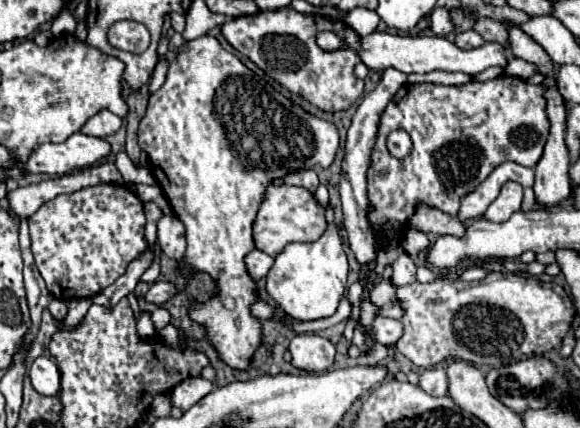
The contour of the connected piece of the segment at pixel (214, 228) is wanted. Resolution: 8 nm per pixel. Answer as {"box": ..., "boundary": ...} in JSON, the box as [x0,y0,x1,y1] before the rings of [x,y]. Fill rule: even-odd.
{"box":[137,34,339,370],"boundary":[[[205,34],[205,36],[195,38],[195,40],[185,42],[185,44],[179,48],[177,58],[169,64],[169,72],[167,72],[165,84],[163,84],[155,94],[149,96],[149,104],[147,104],[145,116],[143,116],[141,122],[139,122],[139,132],[137,132],[137,136],[139,136],[139,146],[141,146],[141,150],[145,150],[145,152],[149,154],[149,166],[151,166],[151,172],[153,172],[157,184],[163,188],[163,192],[165,192],[165,196],[167,196],[171,208],[173,208],[173,212],[181,218],[181,222],[183,222],[185,228],[187,228],[187,252],[185,252],[185,258],[181,260],[181,264],[183,264],[185,268],[195,268],[195,270],[207,272],[207,274],[217,282],[217,288],[219,288],[217,296],[213,296],[209,302],[205,302],[205,304],[201,304],[201,306],[199,306],[199,304],[193,304],[193,308],[191,308],[191,318],[193,318],[195,322],[207,326],[209,342],[217,348],[219,356],[221,356],[231,368],[235,368],[235,370],[247,370],[253,352],[255,352],[257,346],[261,344],[261,324],[259,324],[259,320],[257,320],[255,316],[249,314],[249,304],[257,300],[257,286],[255,286],[255,282],[251,280],[251,276],[247,274],[245,262],[243,262],[245,254],[251,252],[251,250],[255,248],[255,244],[253,244],[253,222],[255,222],[255,214],[257,214],[257,210],[259,210],[259,206],[261,206],[261,202],[263,202],[265,188],[267,188],[273,180],[281,180],[287,172],[301,170],[301,168],[317,168],[317,166],[319,166],[319,168],[327,168],[327,166],[333,162],[335,152],[337,152],[337,146],[339,146],[337,128],[335,128],[331,122],[321,120],[321,118],[317,118],[317,116],[311,116],[311,114],[307,114],[305,110],[301,110],[297,104],[289,102],[285,96],[281,96],[279,92],[275,92],[265,80],[261,80],[257,74],[253,74],[251,70],[247,70],[235,54],[227,52],[225,48],[221,48],[221,44],[219,44],[217,38]],[[225,298],[233,298],[233,300],[235,300],[235,308],[233,308],[233,310],[227,310],[227,308],[223,306],[223,300],[225,300]]]}

